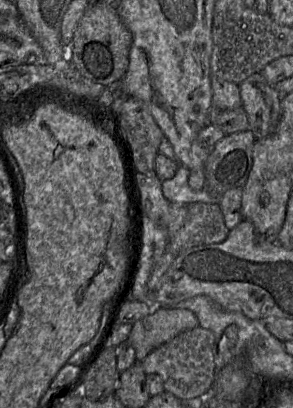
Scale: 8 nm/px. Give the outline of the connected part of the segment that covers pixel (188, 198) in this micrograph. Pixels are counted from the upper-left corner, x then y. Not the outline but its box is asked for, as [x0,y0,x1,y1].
[162,165,221,204]

